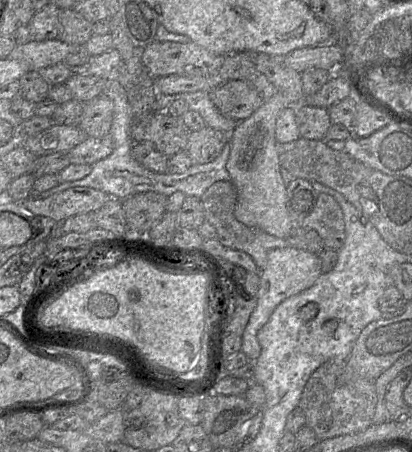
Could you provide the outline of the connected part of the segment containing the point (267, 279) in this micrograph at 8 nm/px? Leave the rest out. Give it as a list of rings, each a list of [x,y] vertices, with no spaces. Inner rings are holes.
[[[291,246],[276,248],[269,252],[267,264],[263,270],[260,270],[260,286],[256,296],[257,305],[242,337],[241,351],[250,361],[255,361],[261,354],[257,333],[268,322],[276,307],[289,297],[313,286],[321,274],[321,261],[318,254]]]

